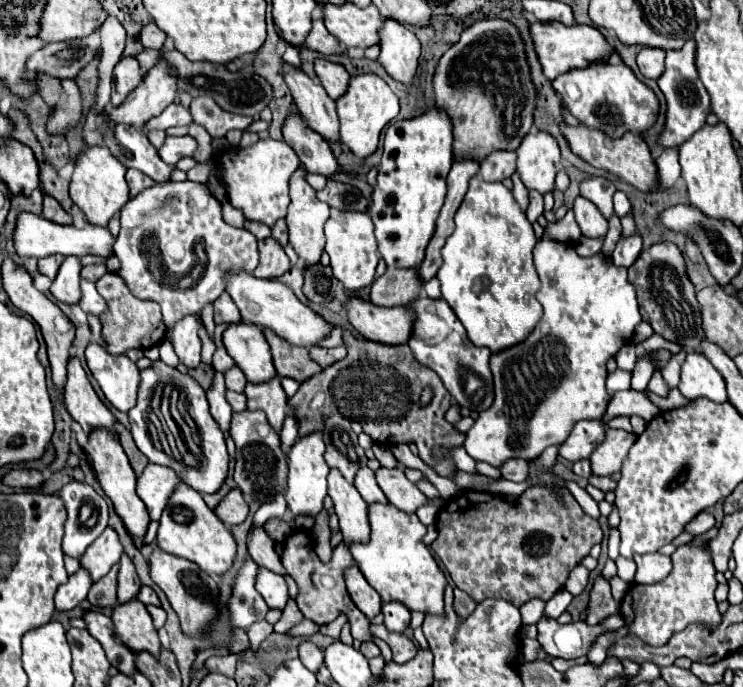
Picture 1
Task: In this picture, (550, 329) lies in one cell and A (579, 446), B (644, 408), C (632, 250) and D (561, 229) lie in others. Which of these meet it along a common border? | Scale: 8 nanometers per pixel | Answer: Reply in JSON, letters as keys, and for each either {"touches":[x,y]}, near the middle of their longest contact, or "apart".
{"A":{"touches":[575,424]},"B":{"touches":[606,408]},"C":{"touches":[615,263]},"D":{"touches":[557,240]}}

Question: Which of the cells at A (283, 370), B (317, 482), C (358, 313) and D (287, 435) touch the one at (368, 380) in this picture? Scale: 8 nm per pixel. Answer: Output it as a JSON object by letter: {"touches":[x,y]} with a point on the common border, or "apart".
{"A":{"touches":[312,376]},"B":{"touches":[310,434]},"C":{"touches":[384,344]},"D":{"touches":[295,422]}}

